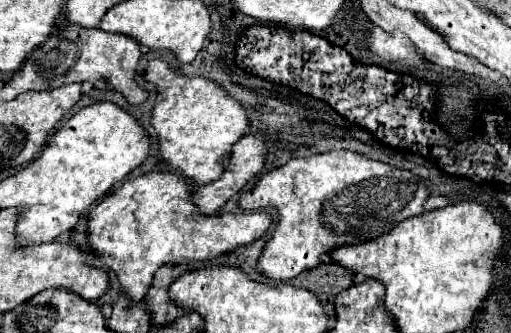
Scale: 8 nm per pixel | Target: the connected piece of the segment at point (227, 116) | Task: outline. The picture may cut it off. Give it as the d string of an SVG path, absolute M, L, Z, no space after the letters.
M161 58L149 62L145 78L157 84L159 92L151 124L157 130L161 162L173 170L181 170L183 176L199 186L217 180L231 158L233 144L249 132L249 110L213 80L201 76L189 78Z

